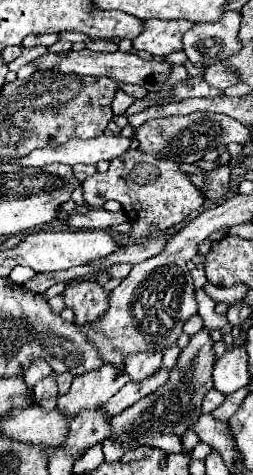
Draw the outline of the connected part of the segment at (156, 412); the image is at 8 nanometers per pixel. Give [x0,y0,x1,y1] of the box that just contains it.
[109,329,213,449]

